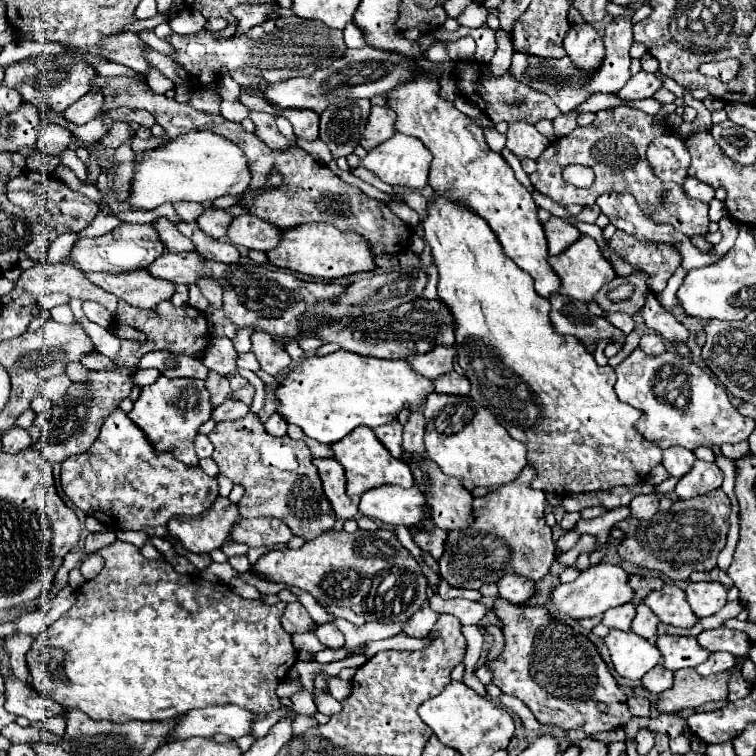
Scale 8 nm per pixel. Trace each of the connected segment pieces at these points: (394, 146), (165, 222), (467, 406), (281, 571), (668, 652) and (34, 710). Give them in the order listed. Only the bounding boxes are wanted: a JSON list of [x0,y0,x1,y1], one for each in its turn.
[[362,132,432,188],[152,216,194,252],[424,394,528,488],[250,530,428,624],[656,636,710,672],[4,672,64,722]]

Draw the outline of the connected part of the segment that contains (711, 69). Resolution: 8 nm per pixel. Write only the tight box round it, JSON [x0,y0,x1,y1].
[700,60,740,82]

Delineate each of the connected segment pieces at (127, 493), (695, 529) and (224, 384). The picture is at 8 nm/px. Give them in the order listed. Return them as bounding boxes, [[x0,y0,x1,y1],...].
[[62,408,218,570],[616,488,732,582],[206,370,232,406]]

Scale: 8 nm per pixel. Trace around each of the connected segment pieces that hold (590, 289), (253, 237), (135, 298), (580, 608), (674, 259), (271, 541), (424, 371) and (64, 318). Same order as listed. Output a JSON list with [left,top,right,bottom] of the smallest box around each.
[[548,236,616,302],[226,214,280,252],[88,268,176,308],[552,562,634,618],[610,230,682,294],[230,518,294,548],[410,346,454,380],[52,304,74,324]]

